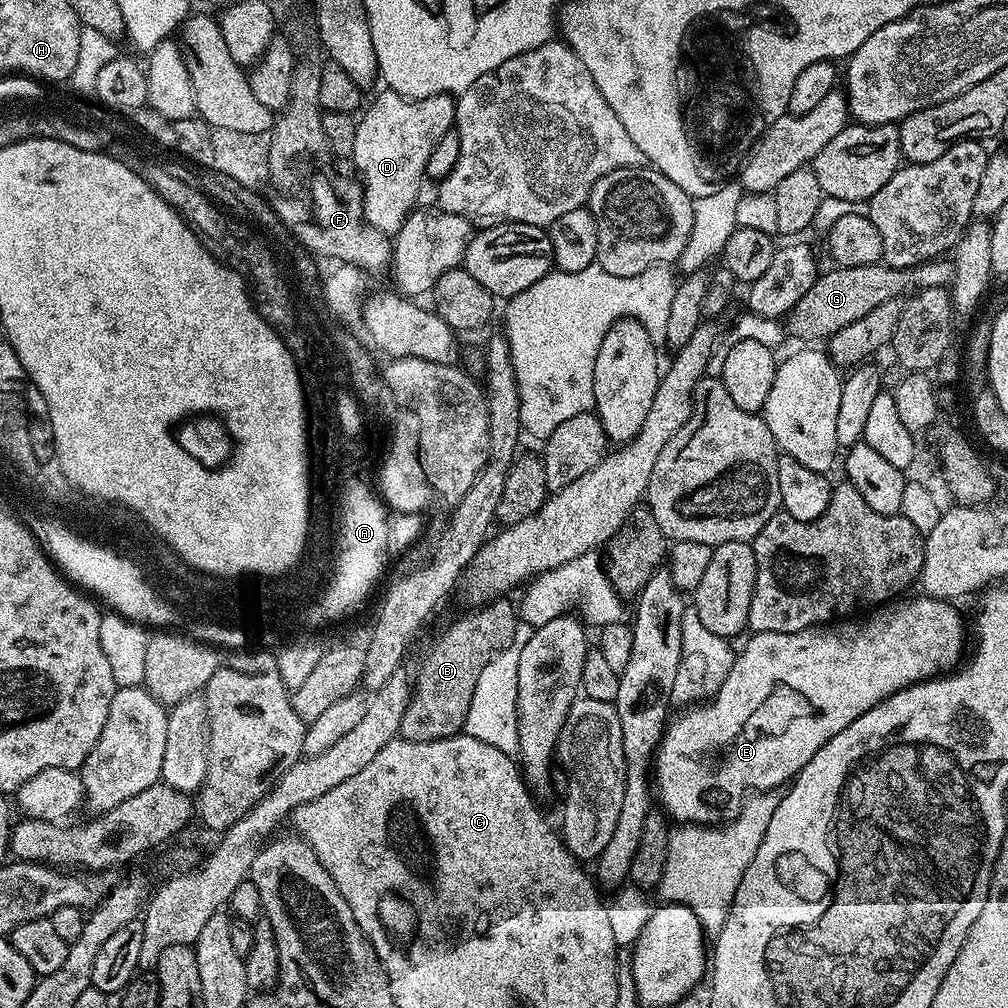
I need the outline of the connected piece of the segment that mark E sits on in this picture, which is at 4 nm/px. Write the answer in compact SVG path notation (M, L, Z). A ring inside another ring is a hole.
M916 594L913 600L904 599L908 598L900 598L895 602L885 602L879 605L875 610L869 611L872 613L865 620L852 618L847 622L832 622L827 626L817 626L801 632L787 632L786 634L757 632L749 635L748 645L741 652L739 649L738 655L732 661L730 674L726 674L726 682L722 682L722 686L716 691L715 696L707 702L697 702L685 707L681 711L684 713L681 716L673 715L665 727L664 736L656 747L654 757L654 792L659 803L660 800L664 803L663 811L673 821L676 819L676 822L681 825L723 825L739 814L744 806L744 801L748 799L750 794L764 794L769 790L776 790L772 788L778 787L779 784L785 783L784 785L787 785L795 780L796 775L806 766L806 762L810 762L810 758L814 758L814 754L818 754L818 750L822 750L822 746L826 746L826 742L830 738L834 738L834 734L846 730L846 726L850 726L850 722L862 718L862 714L866 714L866 710L870 710L886 698L898 694L898 690L909 688L912 684L920 684L924 680L932 679L933 676L953 671L965 655L964 620L960 617L959 610L956 609L957 605L947 600L935 600L933 596L923 594Z

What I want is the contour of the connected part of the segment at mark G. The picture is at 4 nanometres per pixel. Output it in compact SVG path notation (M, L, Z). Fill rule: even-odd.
M948 258L927 260L913 268L891 268L883 262L870 266L829 267L829 272L821 271L816 277L814 286L788 311L786 332L789 337L797 336L800 342L826 342L842 326L858 322L858 318L870 314L874 306L882 302L911 297L921 288L948 288L952 283L952 261ZM820 340L820 341L816 341Z

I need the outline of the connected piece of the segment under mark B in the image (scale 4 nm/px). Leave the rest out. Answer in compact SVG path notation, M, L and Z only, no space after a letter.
M492 598L473 612L452 620L436 636L436 641L424 652L416 680L411 681L406 712L402 714L399 739L410 742L434 742L457 735L466 722L478 674L499 652L513 647L518 612L508 598Z

